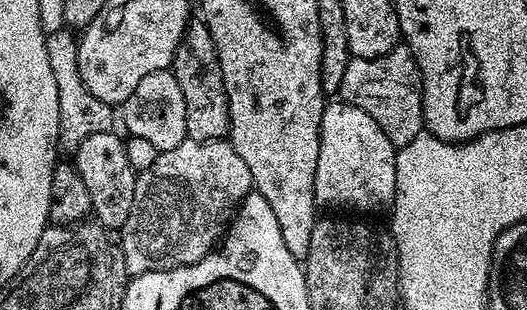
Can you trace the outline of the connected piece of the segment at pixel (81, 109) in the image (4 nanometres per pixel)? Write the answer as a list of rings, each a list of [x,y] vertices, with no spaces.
[[[59,28],[49,35],[45,35],[48,70],[53,73],[56,88],[56,114],[57,114],[57,143],[68,152],[74,152],[82,140],[92,136],[96,132],[104,132],[113,129],[113,107],[106,105],[92,96],[90,90],[82,84],[82,78],[78,73],[77,44],[75,33],[68,28]]]

